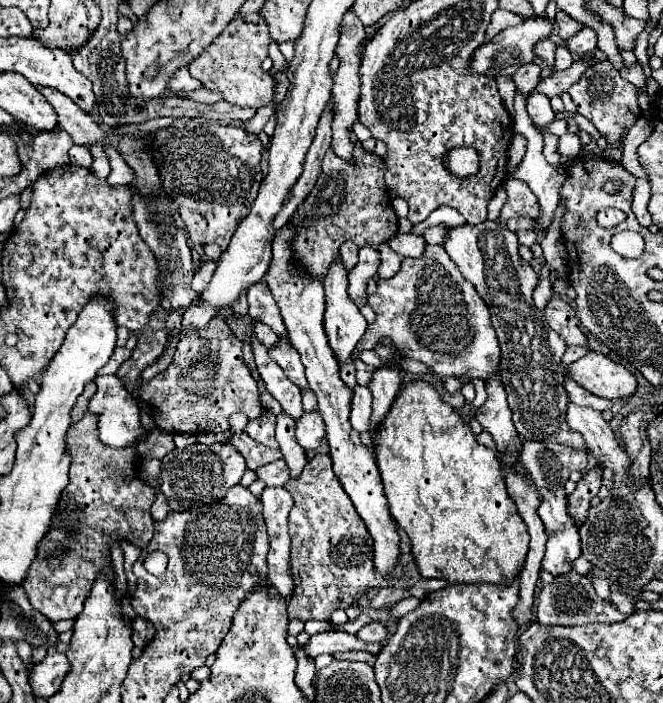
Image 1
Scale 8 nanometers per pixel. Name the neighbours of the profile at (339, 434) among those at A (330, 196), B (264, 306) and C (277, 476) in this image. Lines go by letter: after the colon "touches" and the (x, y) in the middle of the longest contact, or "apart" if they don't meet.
A: touches (294, 259)
B: touches (277, 306)
C: apart

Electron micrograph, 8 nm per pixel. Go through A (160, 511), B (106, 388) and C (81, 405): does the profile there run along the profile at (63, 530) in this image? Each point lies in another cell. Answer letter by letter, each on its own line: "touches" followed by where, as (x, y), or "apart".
A: touches (150, 508)
B: touches (101, 439)
C: touches (80, 418)

